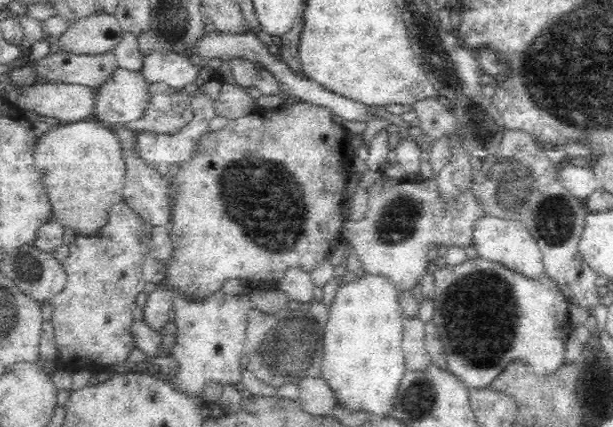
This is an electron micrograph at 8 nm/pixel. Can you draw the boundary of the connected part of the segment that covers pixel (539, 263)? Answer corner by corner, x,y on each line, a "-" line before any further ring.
487,215
477,221
471,252
485,259
502,263
513,271
525,274
530,280
541,280
547,275
544,253
529,231
526,221
518,217

